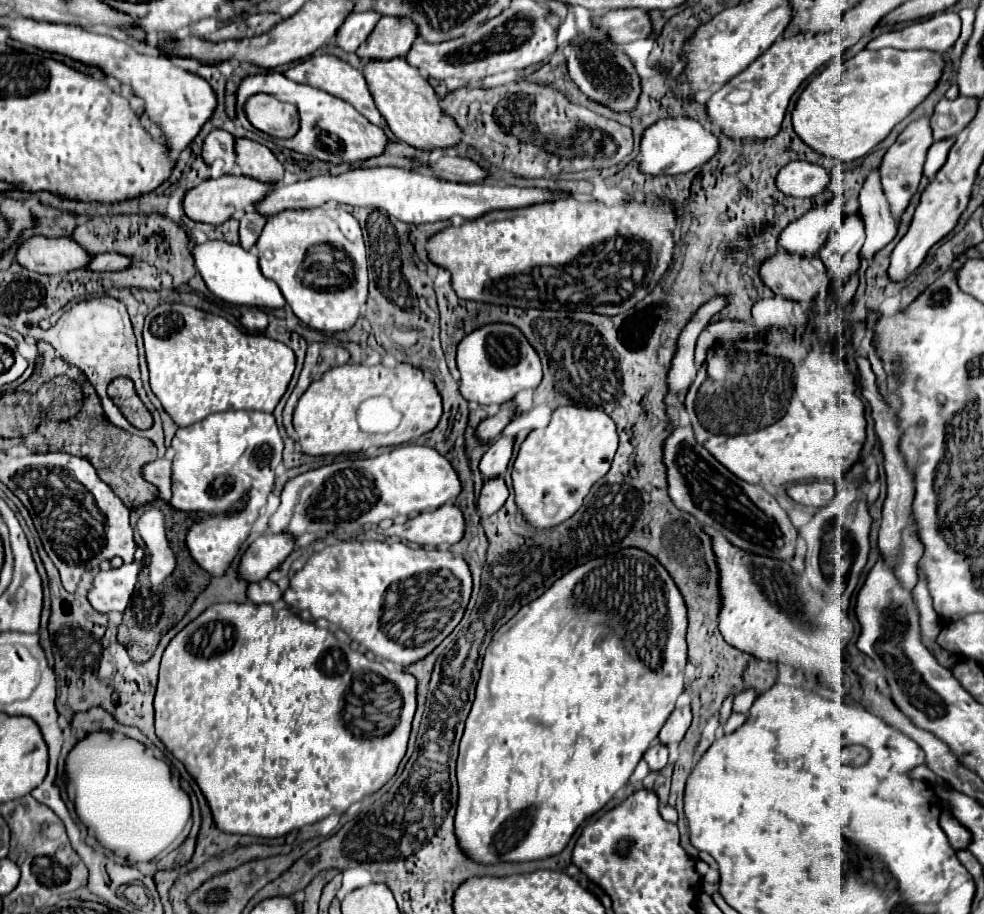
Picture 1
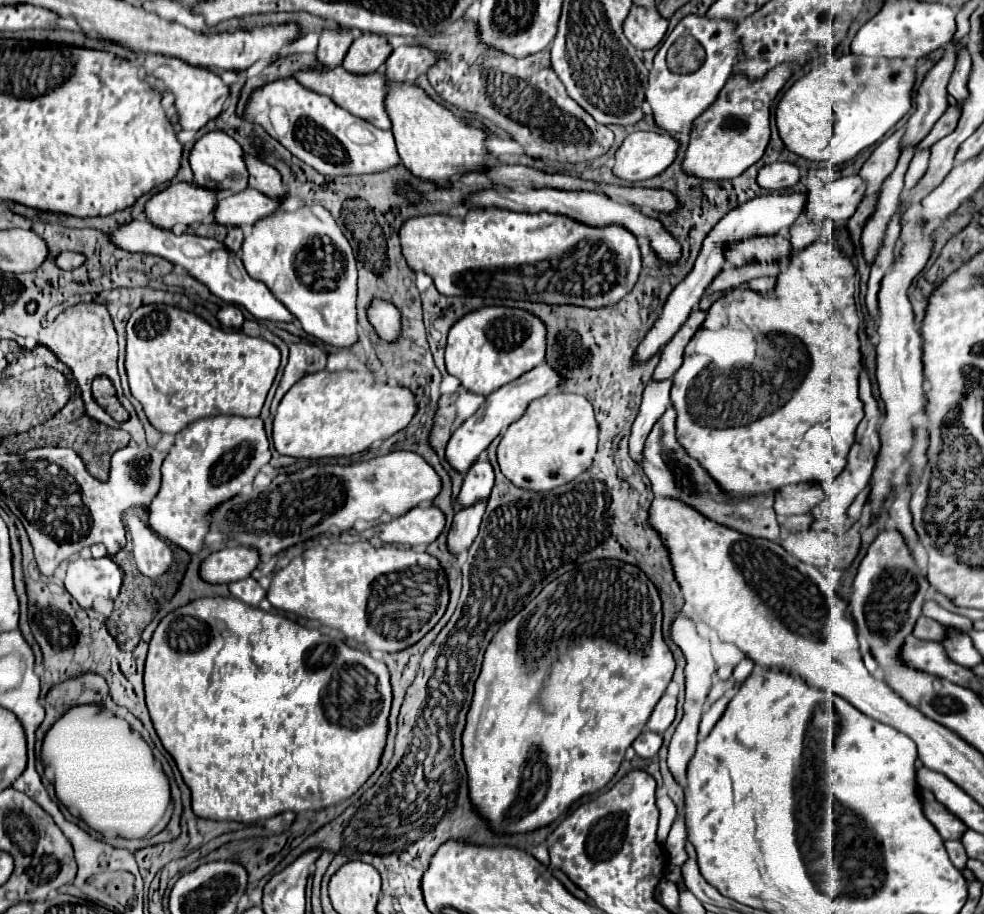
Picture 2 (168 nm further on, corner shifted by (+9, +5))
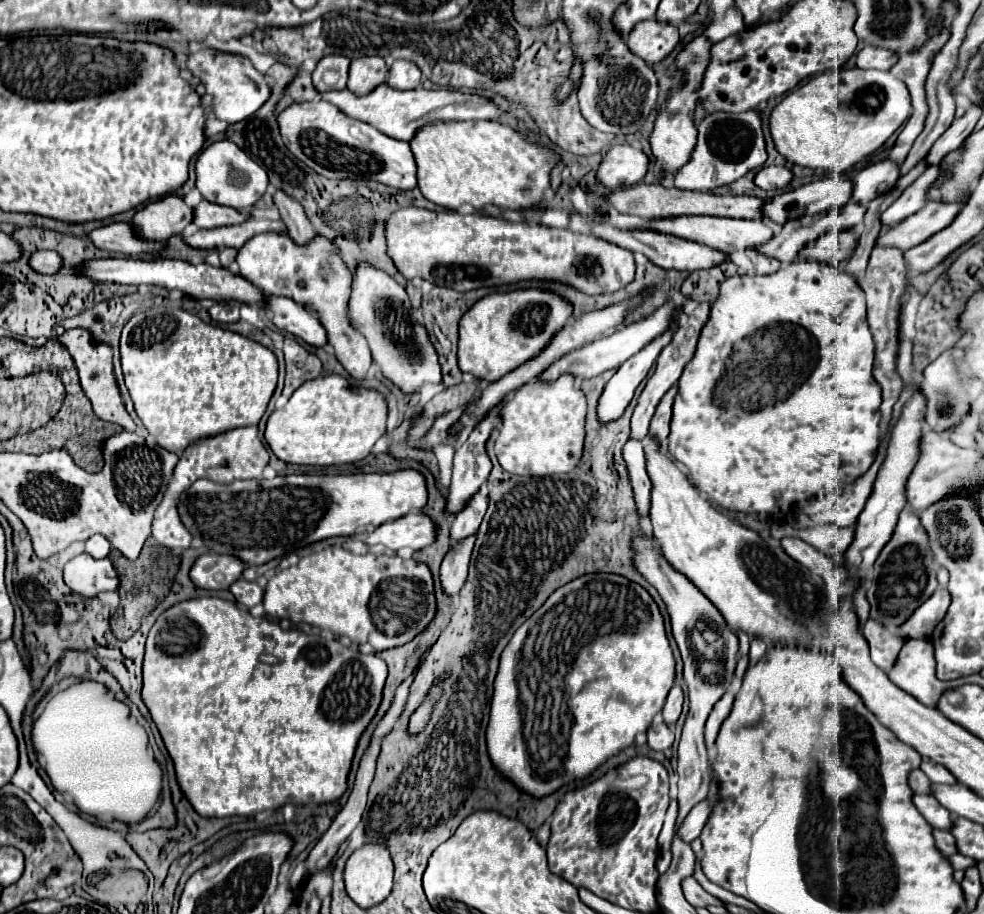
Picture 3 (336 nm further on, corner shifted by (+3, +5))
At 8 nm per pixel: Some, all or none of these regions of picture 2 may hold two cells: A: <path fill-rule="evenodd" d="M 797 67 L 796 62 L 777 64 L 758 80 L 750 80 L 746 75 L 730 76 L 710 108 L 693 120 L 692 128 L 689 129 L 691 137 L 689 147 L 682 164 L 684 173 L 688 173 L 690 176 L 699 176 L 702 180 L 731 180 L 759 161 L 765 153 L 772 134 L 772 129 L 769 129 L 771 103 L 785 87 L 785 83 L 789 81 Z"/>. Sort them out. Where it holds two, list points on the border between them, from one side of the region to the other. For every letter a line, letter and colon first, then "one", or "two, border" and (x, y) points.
A: one

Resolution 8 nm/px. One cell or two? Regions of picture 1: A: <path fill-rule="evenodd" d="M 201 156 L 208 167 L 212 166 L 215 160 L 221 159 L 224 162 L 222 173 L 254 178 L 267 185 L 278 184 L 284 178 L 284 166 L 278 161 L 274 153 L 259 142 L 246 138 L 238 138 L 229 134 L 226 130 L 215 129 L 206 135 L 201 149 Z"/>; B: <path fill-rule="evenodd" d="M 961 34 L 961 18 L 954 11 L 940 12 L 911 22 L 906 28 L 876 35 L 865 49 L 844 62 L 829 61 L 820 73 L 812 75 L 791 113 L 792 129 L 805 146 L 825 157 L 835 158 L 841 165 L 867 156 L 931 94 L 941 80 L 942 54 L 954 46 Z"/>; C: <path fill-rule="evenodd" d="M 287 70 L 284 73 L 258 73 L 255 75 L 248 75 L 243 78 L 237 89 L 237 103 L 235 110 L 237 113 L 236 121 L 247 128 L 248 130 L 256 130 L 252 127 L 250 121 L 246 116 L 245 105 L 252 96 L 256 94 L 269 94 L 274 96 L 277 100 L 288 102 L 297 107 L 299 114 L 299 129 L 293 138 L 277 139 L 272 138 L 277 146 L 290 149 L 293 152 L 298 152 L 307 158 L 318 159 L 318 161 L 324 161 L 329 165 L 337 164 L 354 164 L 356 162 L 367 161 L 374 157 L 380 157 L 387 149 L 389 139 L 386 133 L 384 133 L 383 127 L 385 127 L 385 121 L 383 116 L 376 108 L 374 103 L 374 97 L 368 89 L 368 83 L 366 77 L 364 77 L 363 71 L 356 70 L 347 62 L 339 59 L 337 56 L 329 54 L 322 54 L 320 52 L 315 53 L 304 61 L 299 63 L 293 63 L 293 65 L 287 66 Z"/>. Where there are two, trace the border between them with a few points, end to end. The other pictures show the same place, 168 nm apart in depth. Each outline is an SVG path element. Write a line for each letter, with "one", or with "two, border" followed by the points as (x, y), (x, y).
A: two, border (236, 139), (234, 143), (236, 172)
B: two, border (865, 49), (876, 50), (883, 47), (929, 49), (941, 55)
C: two, border (283, 75), (298, 83), (306, 83), (340, 97), (353, 105), (372, 123), (382, 128)

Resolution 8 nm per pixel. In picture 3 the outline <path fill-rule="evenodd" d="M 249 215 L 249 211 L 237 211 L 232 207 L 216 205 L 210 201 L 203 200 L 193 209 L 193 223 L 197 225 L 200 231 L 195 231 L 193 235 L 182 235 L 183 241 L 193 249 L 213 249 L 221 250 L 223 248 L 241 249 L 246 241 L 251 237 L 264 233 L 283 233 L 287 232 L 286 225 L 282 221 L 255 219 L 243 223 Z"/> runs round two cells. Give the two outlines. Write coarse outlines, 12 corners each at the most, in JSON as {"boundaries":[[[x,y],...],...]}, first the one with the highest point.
{"boundaries":[[[203,200],[193,209],[199,229],[243,223],[249,211]],[[255,219],[182,235],[193,249],[241,249],[251,237],[287,232],[282,221]]]}

